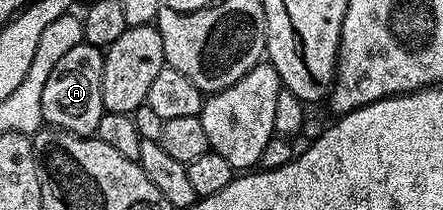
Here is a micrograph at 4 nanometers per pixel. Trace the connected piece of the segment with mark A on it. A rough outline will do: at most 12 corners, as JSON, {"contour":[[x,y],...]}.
{"contour":[[98,47],[71,48],[43,88],[52,129],[96,135],[107,113]]}

